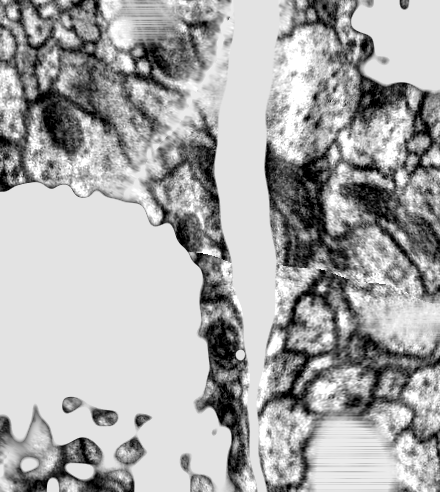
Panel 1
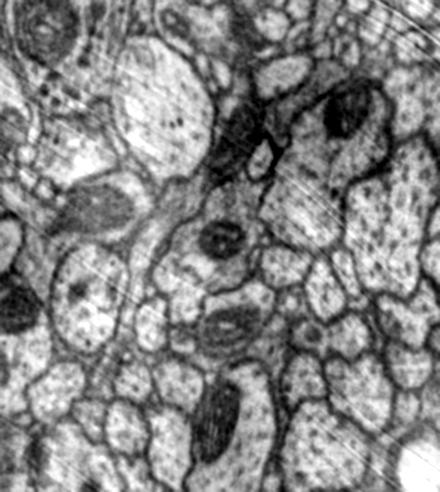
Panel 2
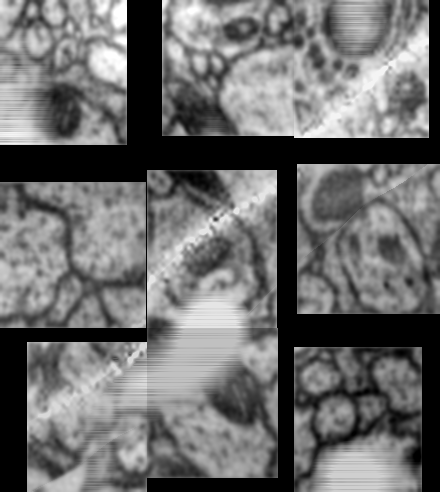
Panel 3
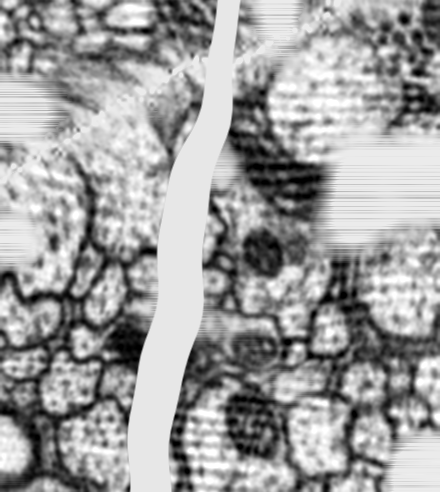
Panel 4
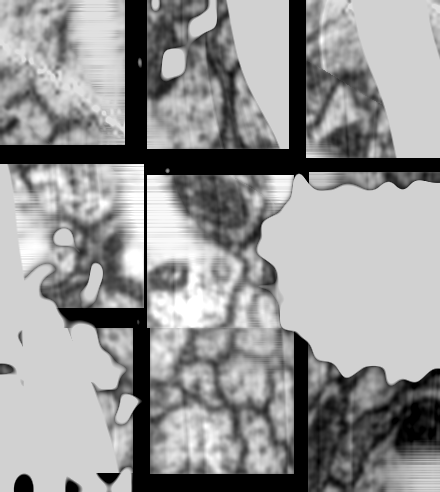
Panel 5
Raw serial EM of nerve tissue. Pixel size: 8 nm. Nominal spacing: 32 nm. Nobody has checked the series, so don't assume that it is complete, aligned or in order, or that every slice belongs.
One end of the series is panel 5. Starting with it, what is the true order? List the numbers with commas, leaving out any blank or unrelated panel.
5, 3, 2, 4, 1

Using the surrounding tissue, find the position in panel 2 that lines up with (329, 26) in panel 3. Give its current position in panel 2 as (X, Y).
(73, 29)

